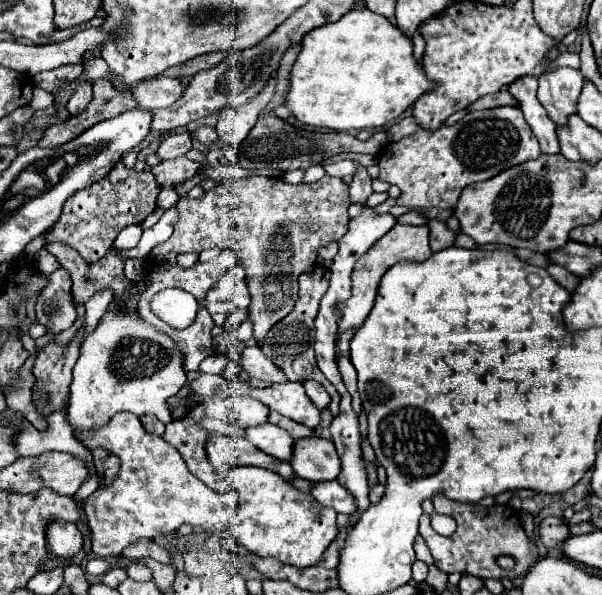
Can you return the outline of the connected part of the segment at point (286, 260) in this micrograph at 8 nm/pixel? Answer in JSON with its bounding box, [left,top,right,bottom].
[152,176,348,342]

